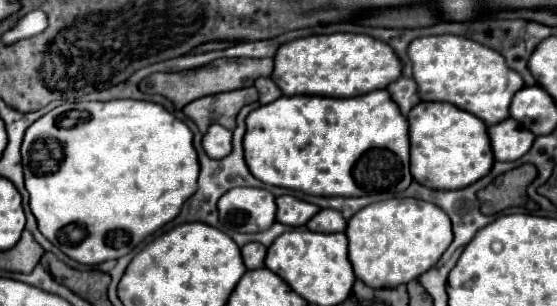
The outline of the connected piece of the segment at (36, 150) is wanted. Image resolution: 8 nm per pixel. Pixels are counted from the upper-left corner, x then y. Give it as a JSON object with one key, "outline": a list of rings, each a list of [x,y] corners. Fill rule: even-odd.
{"outline":[[[117,99],[107,103],[63,103],[29,125],[21,155],[25,187],[31,195],[31,211],[37,217],[39,231],[67,257],[85,265],[99,265],[127,255],[147,235],[173,221],[181,205],[197,189],[199,163],[189,127],[161,105],[149,101]]]}

